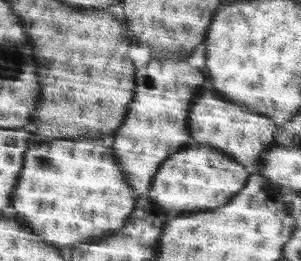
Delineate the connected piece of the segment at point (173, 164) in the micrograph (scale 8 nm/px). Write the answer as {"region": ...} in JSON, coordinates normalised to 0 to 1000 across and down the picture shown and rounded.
{"region":[[[698,552],[628,559],[591,579],[578,598],[565,602],[565,613],[551,617],[551,636],[538,636],[538,651],[525,663],[525,697],[512,697],[512,728],[498,736],[498,751],[551,812],[578,812],[585,805],[598,820],[625,820],[658,816],[658,805],[711,805],[757,782],[824,705],[834,670],[811,640],[804,625],[764,605],[744,575],[718,559]]]}

